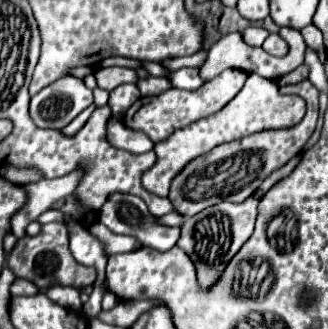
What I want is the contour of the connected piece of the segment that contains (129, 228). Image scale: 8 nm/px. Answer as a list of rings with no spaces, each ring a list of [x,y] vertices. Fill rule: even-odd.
[[[114,192],[98,210],[98,220],[114,234],[134,236],[142,246],[154,250],[170,250],[180,238],[180,227],[160,226],[150,216],[146,204],[132,194]]]

